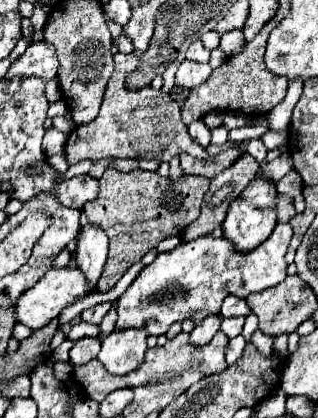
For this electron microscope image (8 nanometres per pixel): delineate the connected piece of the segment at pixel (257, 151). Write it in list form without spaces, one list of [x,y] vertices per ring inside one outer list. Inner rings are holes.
[[[246,140],[246,142],[242,142],[242,144],[230,142],[230,144],[226,144],[226,148],[228,148],[228,146],[246,146],[246,152],[248,152],[250,156],[254,156],[260,164],[266,162],[266,154],[268,154],[268,150],[266,150],[266,146],[262,144],[262,140]]]

